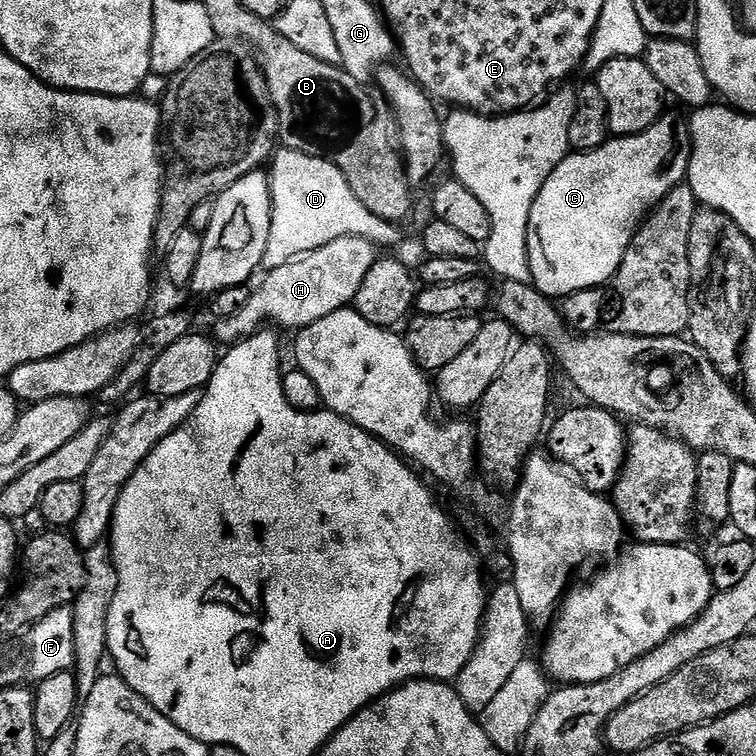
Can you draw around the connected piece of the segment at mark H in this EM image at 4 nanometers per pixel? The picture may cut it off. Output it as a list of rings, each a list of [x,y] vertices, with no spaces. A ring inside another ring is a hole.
[[[343,236],[334,238],[334,242],[326,242],[326,246],[308,252],[298,260],[273,268],[261,282],[260,289],[249,295],[246,306],[242,306],[238,314],[230,314],[230,318],[215,321],[215,339],[221,345],[232,346],[265,326],[281,324],[284,328],[299,330],[318,322],[318,318],[326,318],[326,314],[334,314],[334,310],[349,307],[356,299],[358,286],[362,286],[366,274],[370,274],[377,259],[377,245],[365,236]]]

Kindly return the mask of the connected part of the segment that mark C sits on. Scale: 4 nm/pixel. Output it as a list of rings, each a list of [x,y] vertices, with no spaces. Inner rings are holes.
[[[671,114],[661,116],[636,136],[610,138],[601,148],[565,156],[550,178],[546,178],[530,210],[528,257],[535,288],[543,296],[563,298],[605,284],[618,270],[630,242],[636,237],[636,229],[647,220],[649,212],[659,206],[670,190],[685,183],[691,157],[689,125],[679,124]]]

